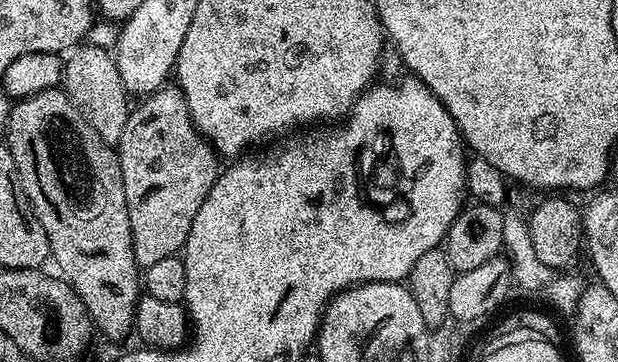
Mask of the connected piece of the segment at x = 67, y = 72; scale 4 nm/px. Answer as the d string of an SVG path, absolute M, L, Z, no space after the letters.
M100 46L77 47L65 61L62 70L62 84L68 94L85 112L88 121L102 140L111 147L120 143L122 132L126 128L126 120L130 113L130 95L122 84L121 73L118 72L115 55Z

